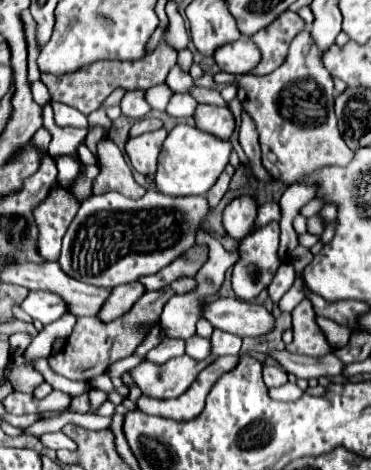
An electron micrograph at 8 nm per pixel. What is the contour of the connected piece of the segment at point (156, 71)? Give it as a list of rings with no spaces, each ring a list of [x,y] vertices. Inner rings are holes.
[[[160,42],[156,46],[156,50],[152,54],[148,54],[148,58],[142,58],[136,62],[118,62],[118,60],[94,62],[92,66],[86,66],[84,70],[78,70],[76,74],[68,74],[64,78],[56,78],[52,74],[50,76],[42,74],[42,82],[48,86],[52,100],[64,102],[64,104],[68,104],[68,106],[72,106],[88,116],[90,112],[100,108],[104,98],[110,96],[110,92],[114,92],[116,88],[146,90],[146,88],[152,88],[156,84],[166,82],[166,76],[174,64],[176,64],[176,50],[172,50],[168,44]]]

